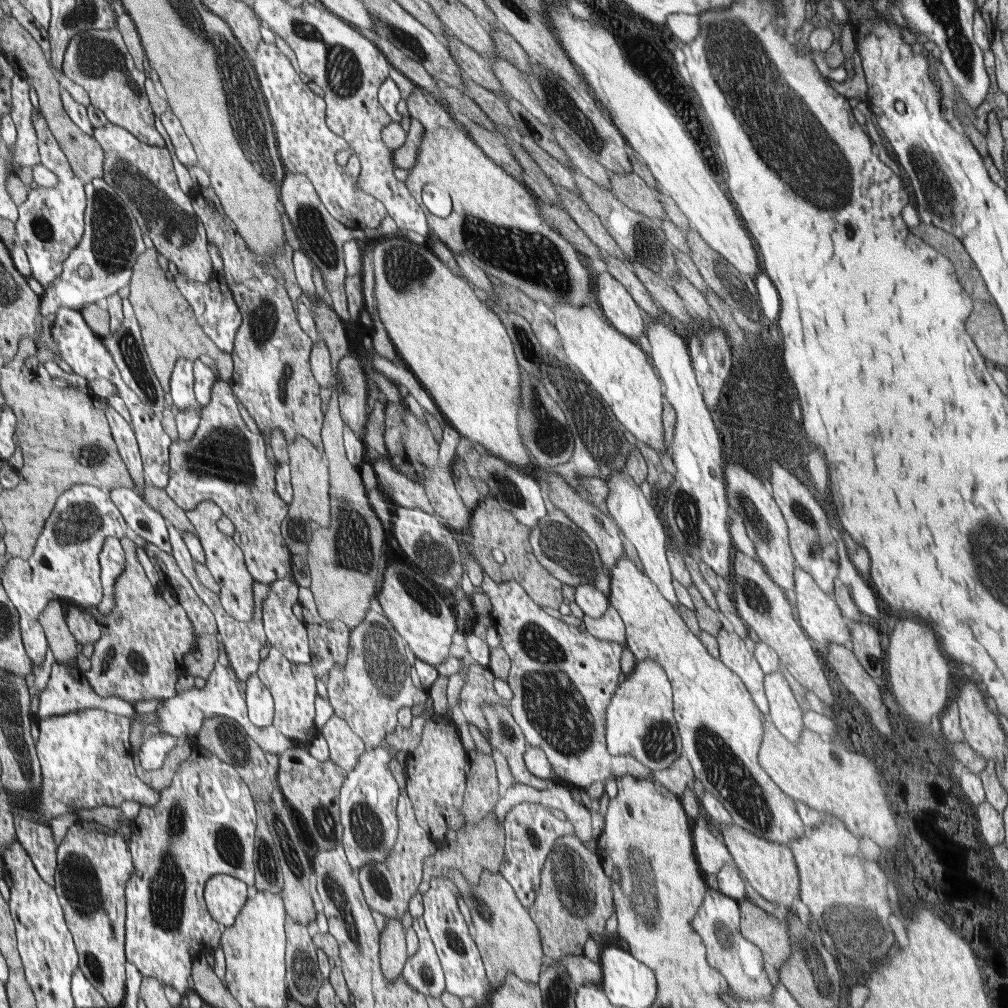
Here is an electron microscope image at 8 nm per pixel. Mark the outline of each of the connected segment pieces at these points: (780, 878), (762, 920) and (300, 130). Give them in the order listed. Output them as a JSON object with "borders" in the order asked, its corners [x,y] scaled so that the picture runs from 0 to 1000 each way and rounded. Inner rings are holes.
{"borders":[[[[728,816],[713,817],[712,819],[725,853],[728,854],[731,862],[736,865],[735,869],[742,874],[742,877],[763,895],[765,893],[772,895],[782,905],[789,903],[787,895],[788,892],[793,891],[792,859],[790,859],[790,854],[788,854],[783,839],[772,835],[763,835],[761,832],[745,827],[744,824]]],[[[742,890],[731,895],[734,901],[734,925],[740,933],[754,940],[759,964],[769,980],[775,974],[774,960],[786,945],[782,920]]],[[[260,41],[257,48],[250,53],[252,54],[250,60],[254,65],[254,73],[258,77],[258,82],[261,83],[261,93],[266,99],[269,117],[272,120],[273,133],[277,135],[276,149],[278,157],[281,158],[282,165],[285,166],[286,171],[305,175],[310,180],[317,198],[319,198],[325,210],[335,220],[353,228],[375,226],[379,216],[383,214],[381,201],[377,200],[377,197],[373,198],[372,193],[365,192],[357,187],[356,177],[357,171],[360,169],[360,163],[355,154],[350,151],[341,165],[333,160],[333,153],[339,151],[339,149],[348,148],[348,143],[340,135],[333,134],[331,130],[327,129],[323,119],[324,102],[321,97],[312,93],[300,81],[300,77],[296,75],[296,71],[290,65],[290,62],[274,48],[272,43]]]]}

